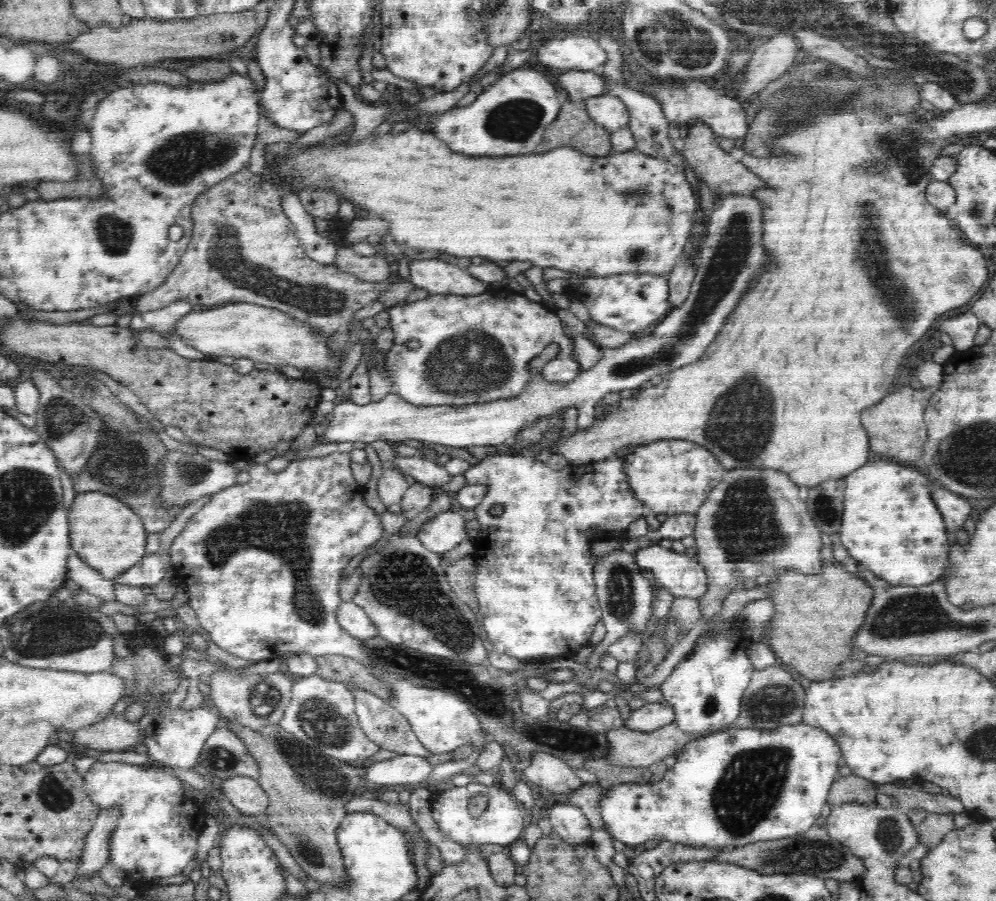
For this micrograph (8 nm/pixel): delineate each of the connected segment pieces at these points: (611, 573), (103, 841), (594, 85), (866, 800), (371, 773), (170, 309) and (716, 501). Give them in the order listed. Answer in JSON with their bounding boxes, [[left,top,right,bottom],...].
[[584,550,655,670],[79,808,120,880],[555,70,606,102],[827,774,877,808],[363,755,434,788],[130,300,194,333],[693,468,822,620]]

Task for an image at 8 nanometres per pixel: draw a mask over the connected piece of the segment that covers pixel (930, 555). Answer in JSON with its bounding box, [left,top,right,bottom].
[838,462,948,586]

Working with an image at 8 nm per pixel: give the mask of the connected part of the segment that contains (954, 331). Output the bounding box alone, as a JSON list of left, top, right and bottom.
[942,311,980,351]

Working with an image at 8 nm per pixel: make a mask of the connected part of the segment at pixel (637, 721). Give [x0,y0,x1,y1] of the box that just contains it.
[624,699,675,732]

